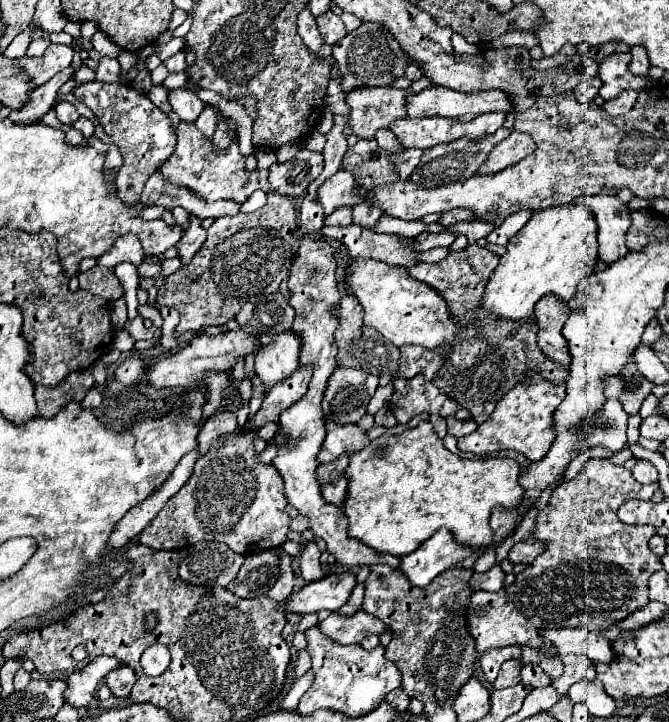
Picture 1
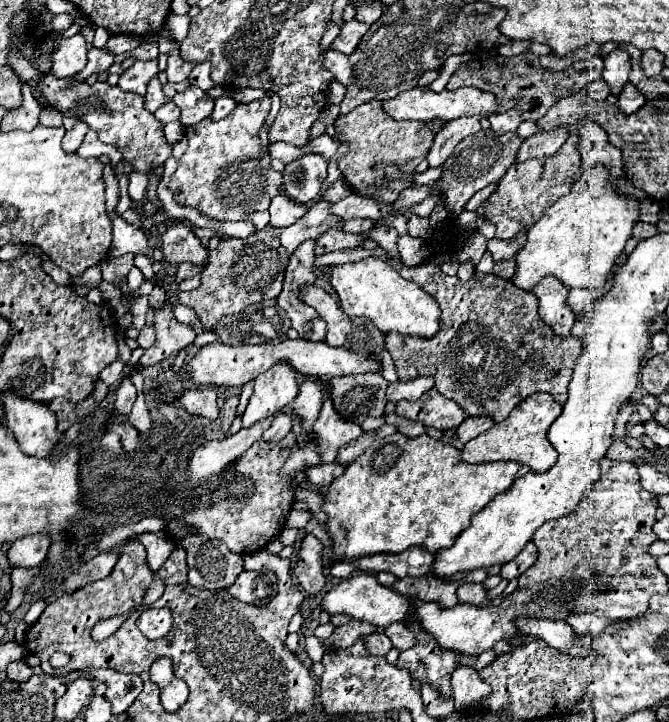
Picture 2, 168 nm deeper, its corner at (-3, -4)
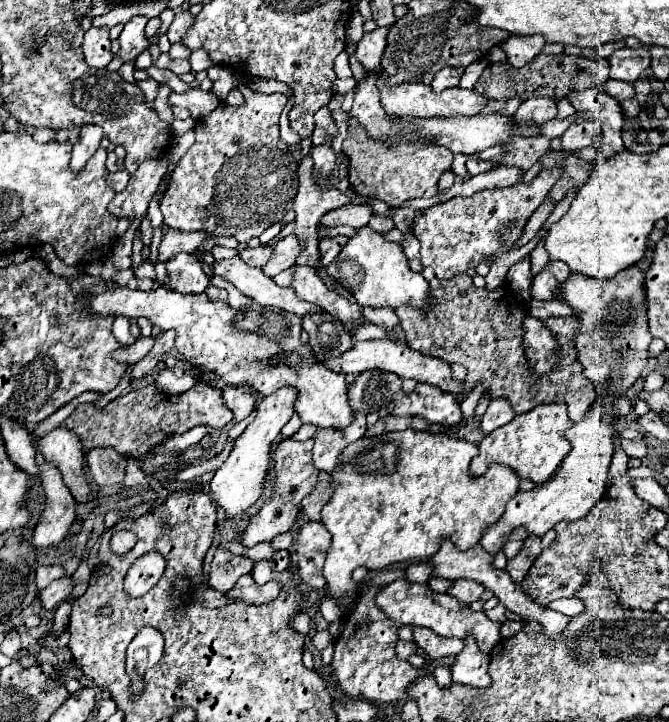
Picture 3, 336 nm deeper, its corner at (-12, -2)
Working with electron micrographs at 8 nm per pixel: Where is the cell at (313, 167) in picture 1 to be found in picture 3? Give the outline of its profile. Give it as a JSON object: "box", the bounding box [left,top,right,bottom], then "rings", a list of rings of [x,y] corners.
{"box":[310,146,336,176],"rings":[[[312,146],[310,150],[314,158],[314,174],[316,176],[330,176],[336,166],[336,154],[330,146]]]}

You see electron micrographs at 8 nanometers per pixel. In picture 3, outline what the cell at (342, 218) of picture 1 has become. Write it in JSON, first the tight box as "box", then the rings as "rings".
{"box":[368,214,394,234],"rings":[[[374,214],[374,216],[370,218],[368,226],[370,226],[372,230],[376,230],[376,232],[386,234],[386,232],[390,232],[390,230],[394,228],[394,220],[392,220],[392,216],[376,216],[376,214]]]}

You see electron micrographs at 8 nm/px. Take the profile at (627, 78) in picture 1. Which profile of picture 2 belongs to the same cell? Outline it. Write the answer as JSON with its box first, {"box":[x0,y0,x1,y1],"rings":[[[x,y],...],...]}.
{"box":[603,50,631,96],"rings":[[[613,50],[605,58],[605,70],[603,70],[603,80],[609,84],[611,94],[619,96],[625,84],[629,82],[629,72],[631,72],[631,56],[625,50]]]}

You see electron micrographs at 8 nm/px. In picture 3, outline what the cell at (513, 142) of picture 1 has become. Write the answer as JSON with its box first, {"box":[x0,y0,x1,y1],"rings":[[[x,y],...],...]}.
{"box":[560,122,600,152],"rings":[[[580,122],[566,130],[560,138],[566,152],[574,152],[586,146],[596,146],[596,138],[600,138],[600,124],[598,122]]]}

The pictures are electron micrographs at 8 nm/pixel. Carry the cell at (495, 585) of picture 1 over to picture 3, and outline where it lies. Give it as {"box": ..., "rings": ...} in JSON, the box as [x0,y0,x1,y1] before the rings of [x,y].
{"box":[448,580,484,604],"rings":[[[454,580],[454,584],[448,588],[448,594],[454,596],[456,600],[460,600],[462,604],[472,604],[480,598],[480,594],[484,592],[484,586],[480,586],[478,582],[468,582],[468,580]]]}

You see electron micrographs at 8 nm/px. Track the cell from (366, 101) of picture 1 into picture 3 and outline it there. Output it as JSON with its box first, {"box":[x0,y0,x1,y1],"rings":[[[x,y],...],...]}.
{"box":[342,122,454,208],"rings":[[[354,122],[350,126],[350,134],[342,144],[344,156],[348,156],[348,178],[358,196],[378,198],[392,208],[398,208],[402,202],[410,198],[432,198],[438,192],[438,180],[444,172],[450,170],[454,154],[448,148],[434,146],[428,142],[408,144],[404,140],[394,142],[378,142],[364,134],[364,128]]]}

